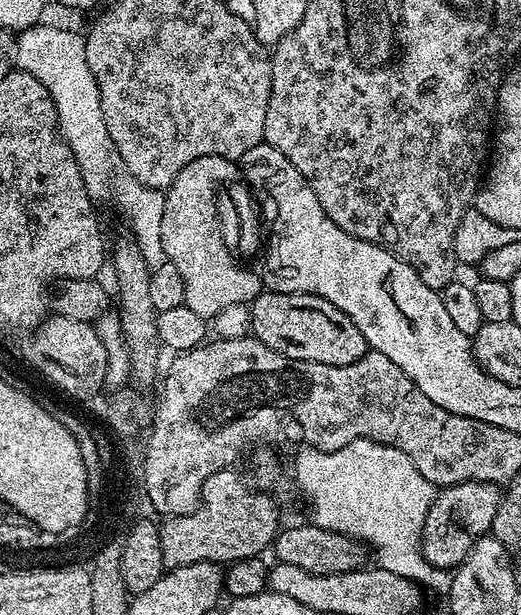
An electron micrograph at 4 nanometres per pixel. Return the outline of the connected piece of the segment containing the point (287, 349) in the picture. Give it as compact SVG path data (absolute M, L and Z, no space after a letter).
M266 289L251 302L251 306L253 336L288 358L331 366L349 366L350 363L358 363L358 359L370 351L366 335L354 327L350 317L320 296Z

